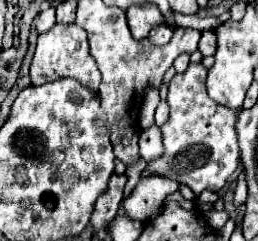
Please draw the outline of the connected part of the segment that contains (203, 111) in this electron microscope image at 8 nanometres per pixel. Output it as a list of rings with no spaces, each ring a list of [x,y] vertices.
[[[190,64],[186,72],[176,74],[168,88],[170,120],[162,126],[164,156],[154,160],[146,170],[148,174],[162,174],[180,184],[186,184],[194,194],[204,190],[220,192],[226,180],[240,166],[238,142],[236,142],[236,112],[216,104],[206,94],[206,74],[208,70],[202,64]]]

